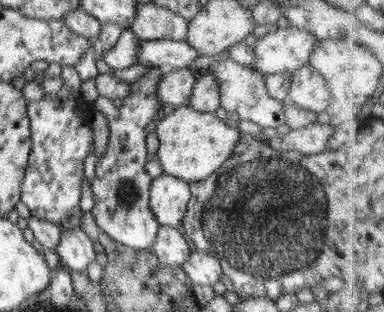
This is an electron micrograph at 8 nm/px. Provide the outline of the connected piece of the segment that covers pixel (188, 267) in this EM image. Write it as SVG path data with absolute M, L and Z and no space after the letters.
M199 250L192 252L181 267L193 284L213 286L222 275L219 259L212 254L200 253Z

